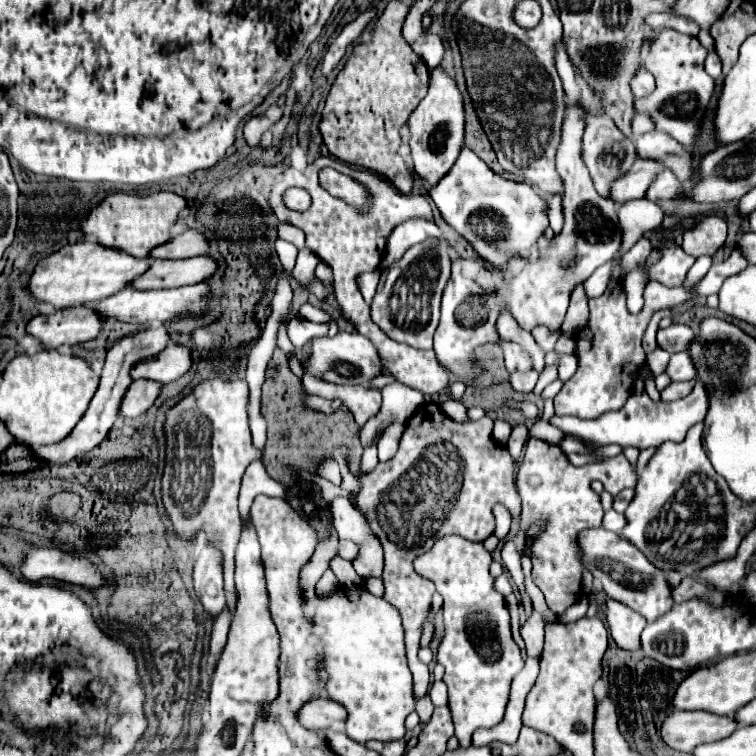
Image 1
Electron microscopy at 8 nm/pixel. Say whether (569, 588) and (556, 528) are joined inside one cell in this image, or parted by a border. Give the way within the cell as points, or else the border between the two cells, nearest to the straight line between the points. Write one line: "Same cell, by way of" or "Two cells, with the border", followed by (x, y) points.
Same cell, by way of (560, 559)

